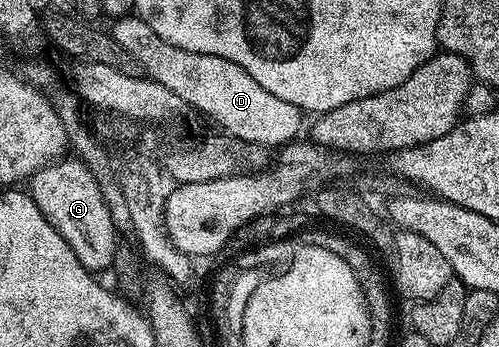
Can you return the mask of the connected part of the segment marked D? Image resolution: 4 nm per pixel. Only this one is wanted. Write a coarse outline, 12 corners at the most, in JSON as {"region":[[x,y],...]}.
{"region":[[135,16],[110,33],[145,75],[234,138],[295,139],[302,112],[222,56]]}

